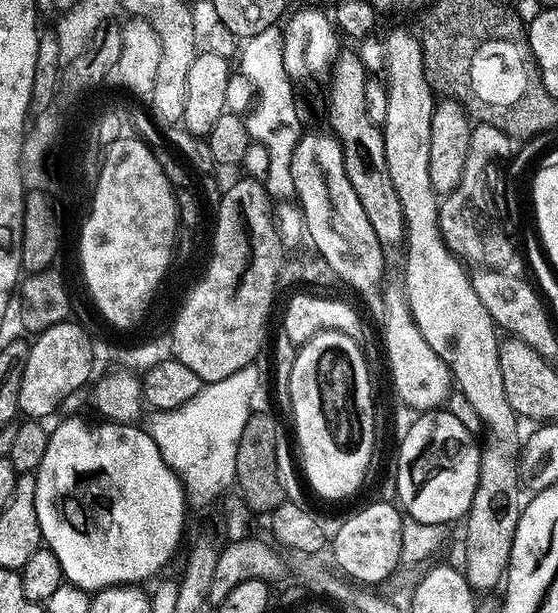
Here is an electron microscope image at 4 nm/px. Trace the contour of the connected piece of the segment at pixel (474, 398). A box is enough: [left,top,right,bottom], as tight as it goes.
[383,28,527,590]

